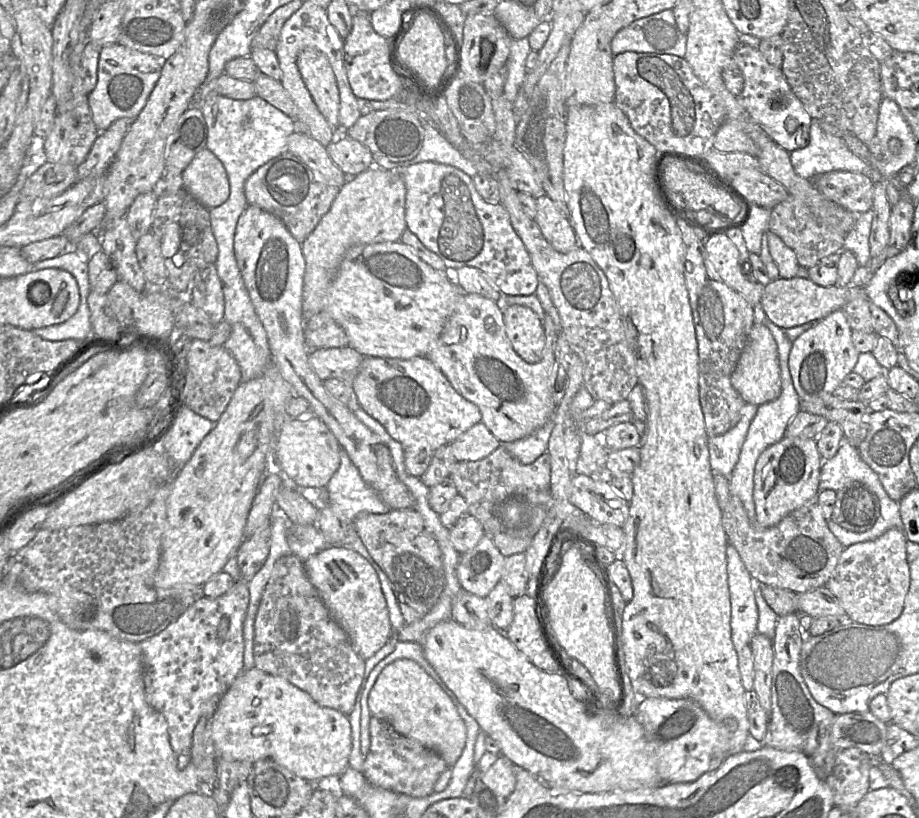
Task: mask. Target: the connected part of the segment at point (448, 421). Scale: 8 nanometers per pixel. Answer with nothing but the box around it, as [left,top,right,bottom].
[352,356,482,478]

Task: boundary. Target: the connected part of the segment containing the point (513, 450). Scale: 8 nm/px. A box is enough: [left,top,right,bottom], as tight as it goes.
[501,420,554,464]

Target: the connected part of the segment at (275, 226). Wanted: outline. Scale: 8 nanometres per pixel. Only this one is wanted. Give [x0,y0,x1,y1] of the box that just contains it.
[234,205,415,510]

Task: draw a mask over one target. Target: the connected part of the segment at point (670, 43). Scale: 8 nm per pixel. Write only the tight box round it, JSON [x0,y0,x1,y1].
[611,9,686,57]

